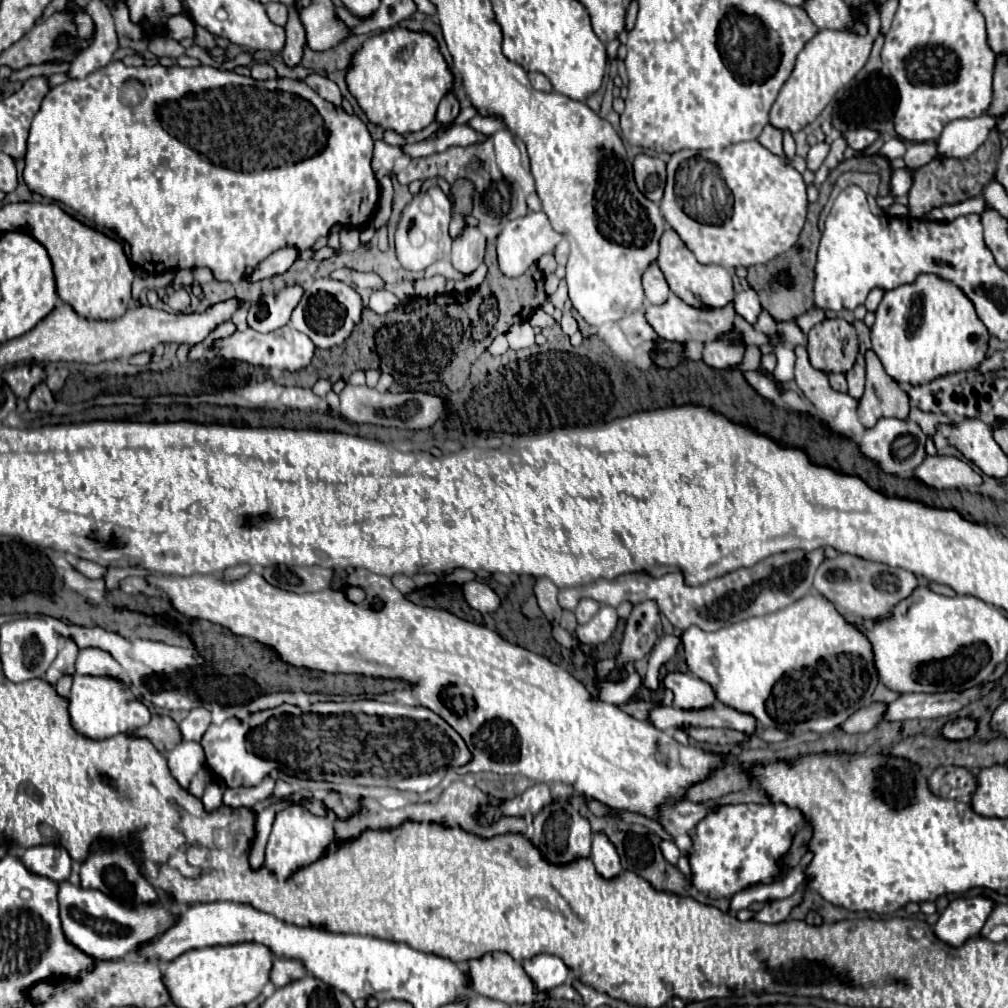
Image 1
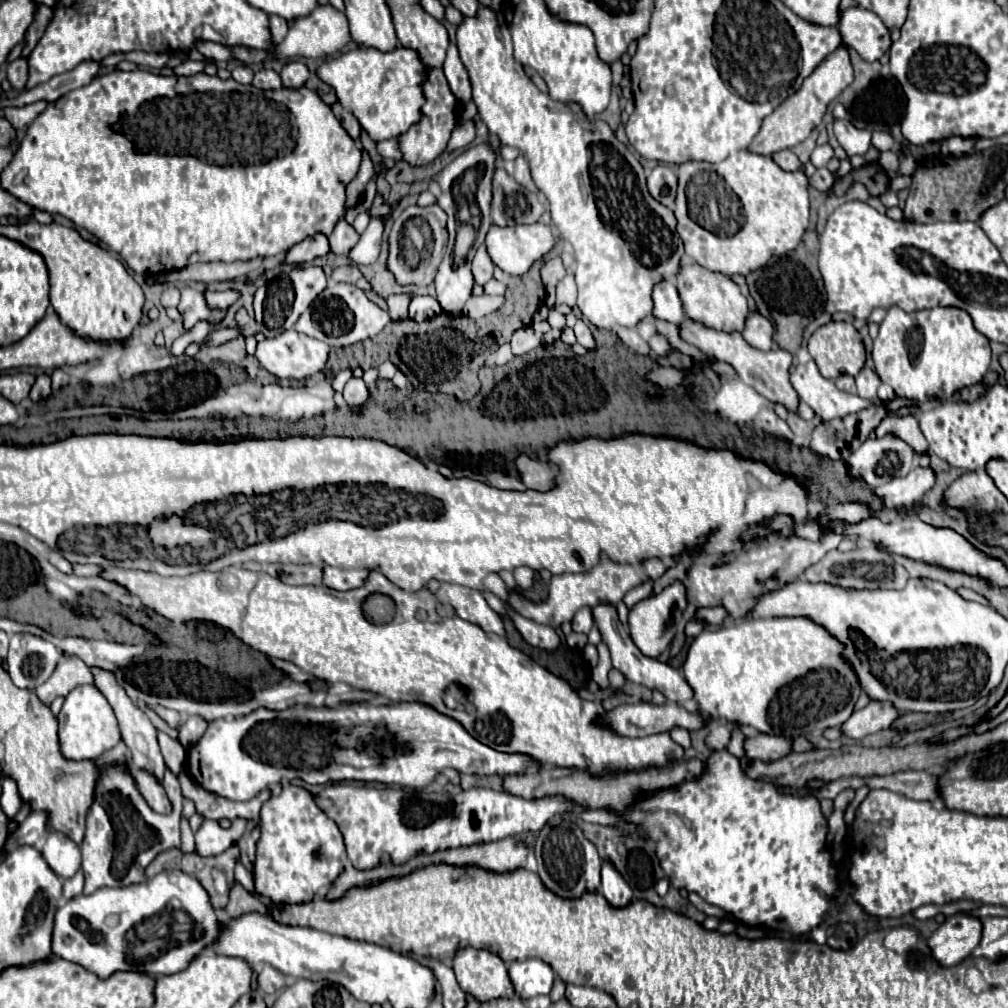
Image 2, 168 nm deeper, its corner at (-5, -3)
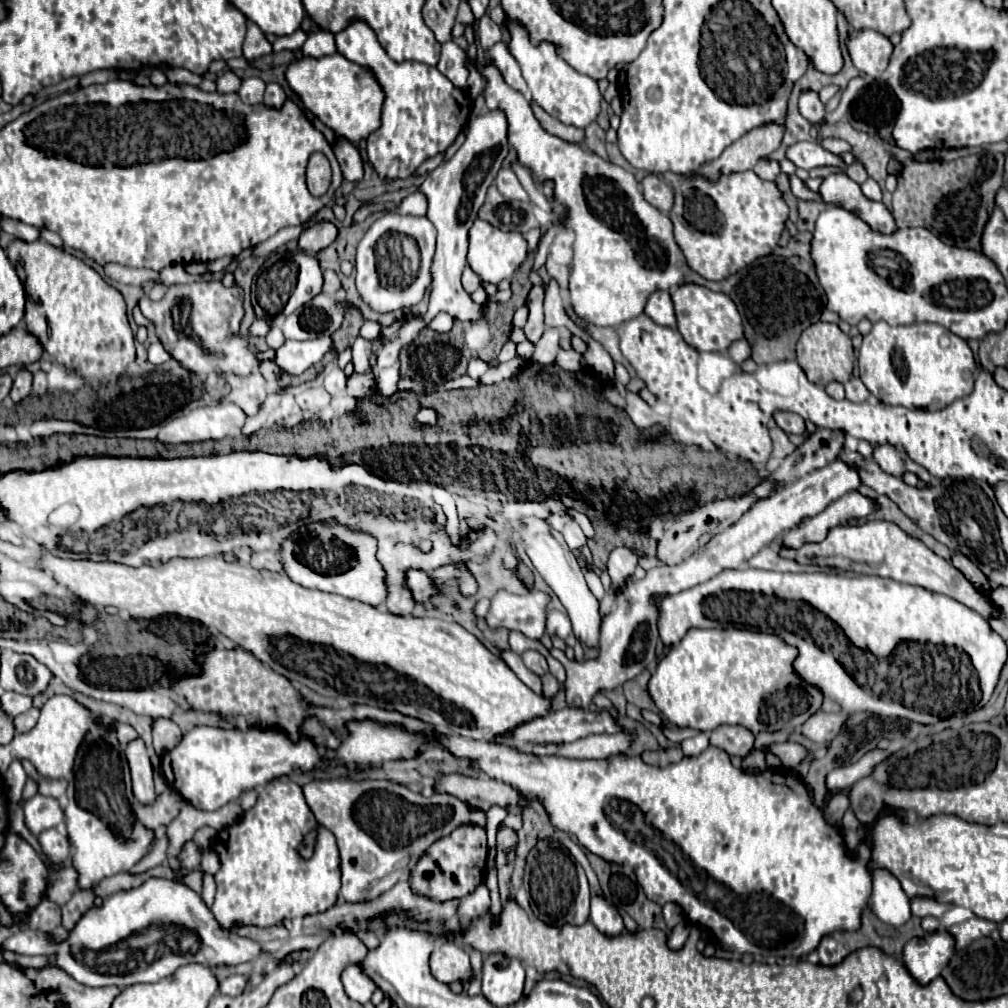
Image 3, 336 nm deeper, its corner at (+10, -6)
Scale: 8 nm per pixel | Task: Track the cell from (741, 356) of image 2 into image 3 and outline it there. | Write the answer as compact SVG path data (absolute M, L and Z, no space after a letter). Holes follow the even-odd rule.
M789 412L775 414L775 422L787 434L805 434L807 432L805 420L801 416L797 416L797 414L789 414Z

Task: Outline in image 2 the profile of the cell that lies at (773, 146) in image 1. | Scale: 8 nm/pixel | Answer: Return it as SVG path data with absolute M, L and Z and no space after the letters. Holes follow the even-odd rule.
M784 149L784 151L774 153L772 159L774 159L784 171L796 171L796 169L800 169L800 161L798 161L798 157L796 157L790 149Z

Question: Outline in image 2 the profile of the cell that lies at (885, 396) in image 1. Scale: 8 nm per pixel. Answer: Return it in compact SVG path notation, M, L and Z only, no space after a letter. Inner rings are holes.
M904 415L904 417L884 417L882 423L876 427L876 435L886 435L886 433L894 433L900 435L900 439L904 439L906 443L910 443L916 453L928 453L928 443L918 427L918 421L914 415Z

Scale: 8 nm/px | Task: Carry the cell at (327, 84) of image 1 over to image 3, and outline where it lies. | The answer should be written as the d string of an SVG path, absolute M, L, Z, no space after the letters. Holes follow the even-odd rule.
M337 138L335 144L335 156L341 166L343 178L349 182L359 182L363 178L363 160L353 144L349 144L345 138Z

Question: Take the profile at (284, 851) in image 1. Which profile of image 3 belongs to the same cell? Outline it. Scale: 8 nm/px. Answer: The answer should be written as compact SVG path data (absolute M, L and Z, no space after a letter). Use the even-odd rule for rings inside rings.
M271 780L263 788L259 788L257 804L243 814L239 822L229 826L227 830L219 830L213 844L213 852L219 856L219 870L215 874L217 894L213 904L213 916L225 930L235 930L235 926L281 926L285 918L297 918L307 914L317 914L329 910L337 898L341 888L341 858L335 844L335 836L331 830L321 826L315 814L309 810L301 786L295 782ZM315 830L315 848L311 858L299 856L299 844L303 838Z

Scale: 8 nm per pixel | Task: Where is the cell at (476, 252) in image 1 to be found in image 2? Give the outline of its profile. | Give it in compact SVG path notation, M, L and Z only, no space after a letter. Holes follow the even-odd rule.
M480 245L474 259L472 259L472 275L474 275L474 281L478 285L484 285L486 281L492 279L492 271L494 271L494 263L486 251L486 245Z

